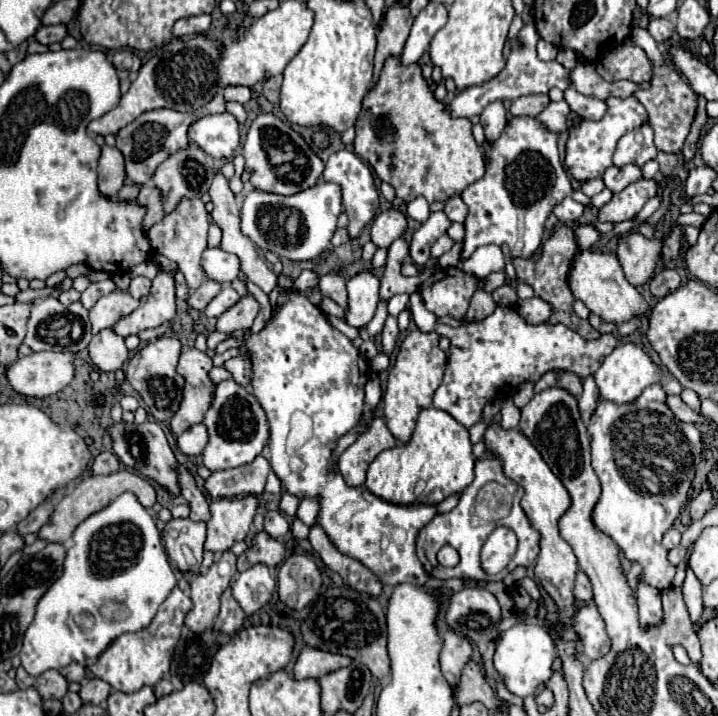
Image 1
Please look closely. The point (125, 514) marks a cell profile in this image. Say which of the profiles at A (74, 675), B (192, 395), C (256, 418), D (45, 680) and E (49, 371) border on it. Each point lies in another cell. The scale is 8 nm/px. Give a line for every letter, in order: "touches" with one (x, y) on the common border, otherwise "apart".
A: touches (69, 664)
B: apart
C: apart
D: touches (40, 673)
E: apart

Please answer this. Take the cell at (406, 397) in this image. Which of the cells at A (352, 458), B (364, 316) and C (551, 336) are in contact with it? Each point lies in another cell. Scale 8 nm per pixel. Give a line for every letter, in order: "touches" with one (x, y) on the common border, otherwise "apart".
A: touches (388, 429)
B: apart
C: touches (440, 383)

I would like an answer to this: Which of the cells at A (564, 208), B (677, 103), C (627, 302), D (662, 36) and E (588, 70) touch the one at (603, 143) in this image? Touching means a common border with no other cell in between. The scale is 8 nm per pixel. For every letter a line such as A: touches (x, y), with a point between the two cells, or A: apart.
A: apart
B: touches (643, 105)
C: apart
D: apart
E: touches (618, 97)

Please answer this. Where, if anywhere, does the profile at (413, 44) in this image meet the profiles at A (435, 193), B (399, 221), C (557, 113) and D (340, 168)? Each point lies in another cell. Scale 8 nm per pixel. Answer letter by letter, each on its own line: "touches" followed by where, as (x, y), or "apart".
A: touches (405, 65)
B: apart
C: apart
D: apart

